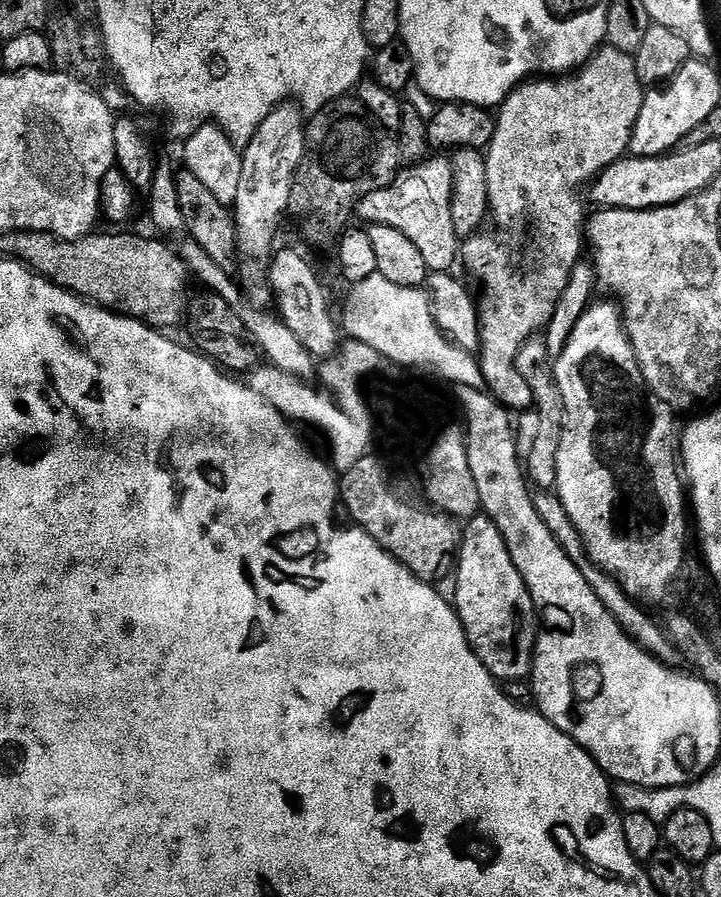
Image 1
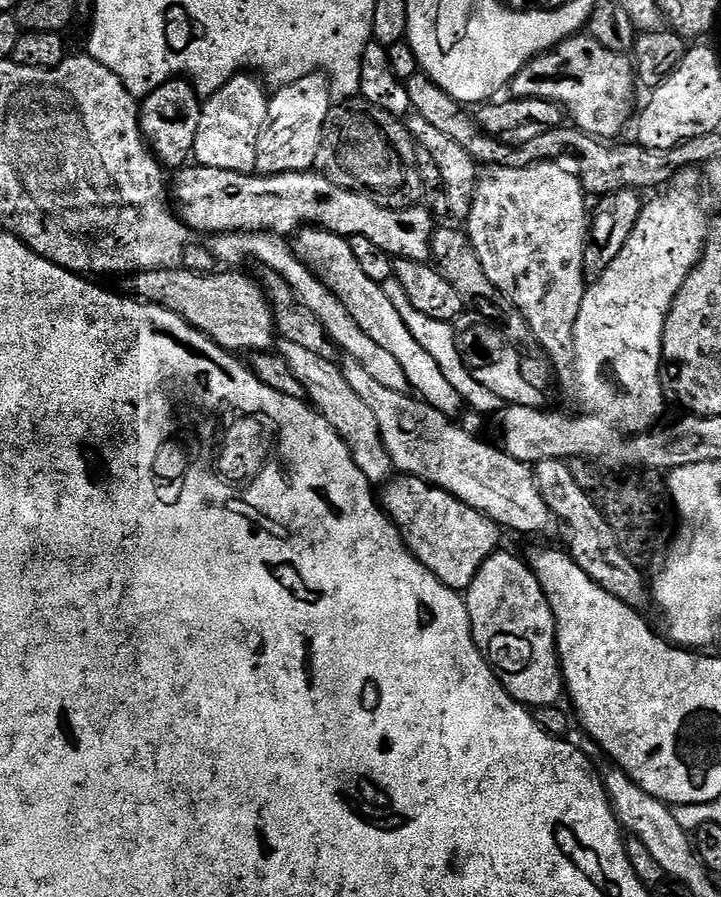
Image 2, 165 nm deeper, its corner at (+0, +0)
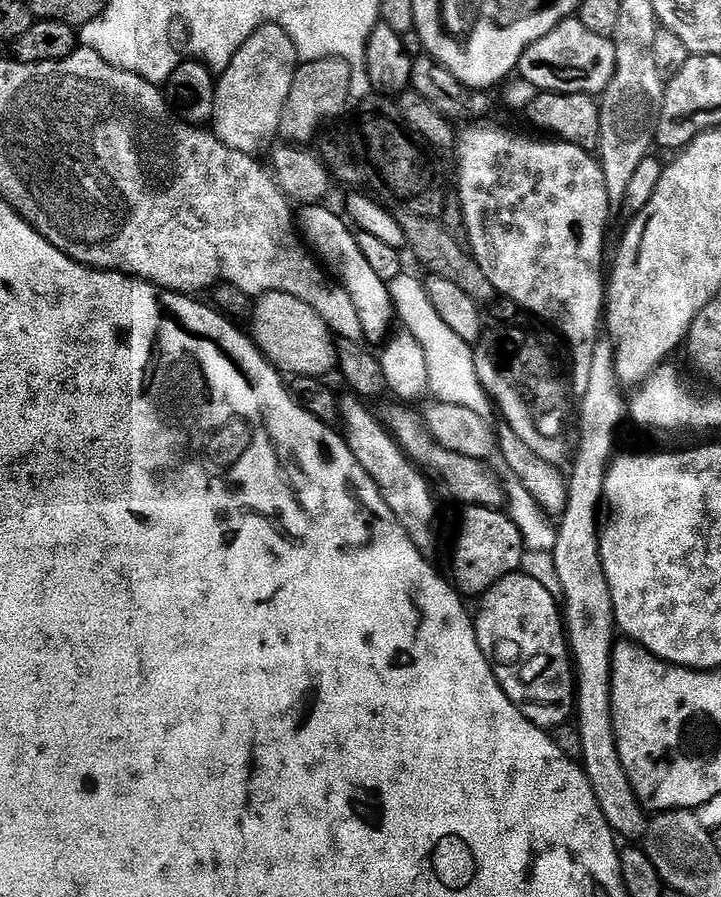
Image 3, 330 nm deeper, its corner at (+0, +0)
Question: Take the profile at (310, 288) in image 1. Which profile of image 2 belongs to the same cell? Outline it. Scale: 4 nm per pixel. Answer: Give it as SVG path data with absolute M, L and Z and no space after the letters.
M345 359L342 371L346 382L350 382L350 387L358 393L358 398L362 398L362 402L366 402L366 406L370 406L370 410L378 418L378 430L382 430L382 442L390 454L393 469L397 473L417 476L428 484L446 490L474 510L486 514L495 524L499 524L501 529L508 531L509 528L512 532L545 532L548 536L555 534L558 519L542 498L536 473L529 465L516 461L503 447L495 448L484 440L475 440L466 429L456 425L457 421L453 417L442 415L425 400L408 392L390 390L390 386L382 386L382 382L376 381L358 362Z

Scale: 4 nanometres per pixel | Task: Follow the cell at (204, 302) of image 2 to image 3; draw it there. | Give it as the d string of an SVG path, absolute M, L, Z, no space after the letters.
M267 292L255 304L256 313L252 316L250 332L256 341L256 347L264 353L264 357L277 372L288 378L328 378L331 372L337 371L337 337L328 329L322 314L318 314L314 306L302 302L302 298L294 298L294 294L281 292Z

